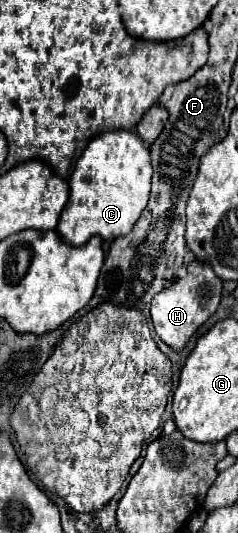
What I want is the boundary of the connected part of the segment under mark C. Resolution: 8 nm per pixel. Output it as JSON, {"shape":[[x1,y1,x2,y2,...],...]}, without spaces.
{"shape":[[109,130,93,138,69,178,69,204,61,212,57,232,65,242,79,246,91,236,111,240,131,232,149,200,151,190,149,148,133,130]]}

